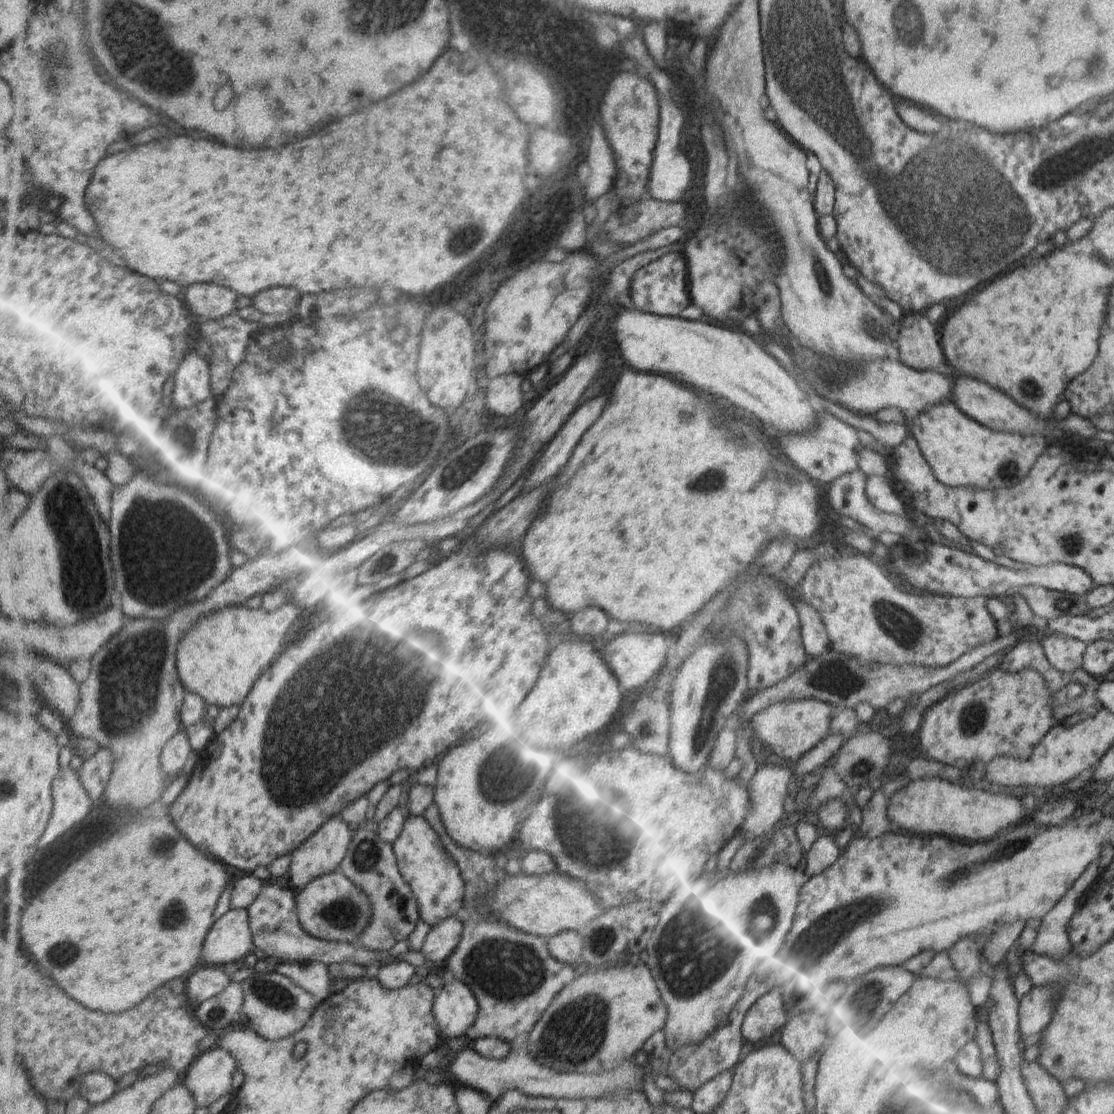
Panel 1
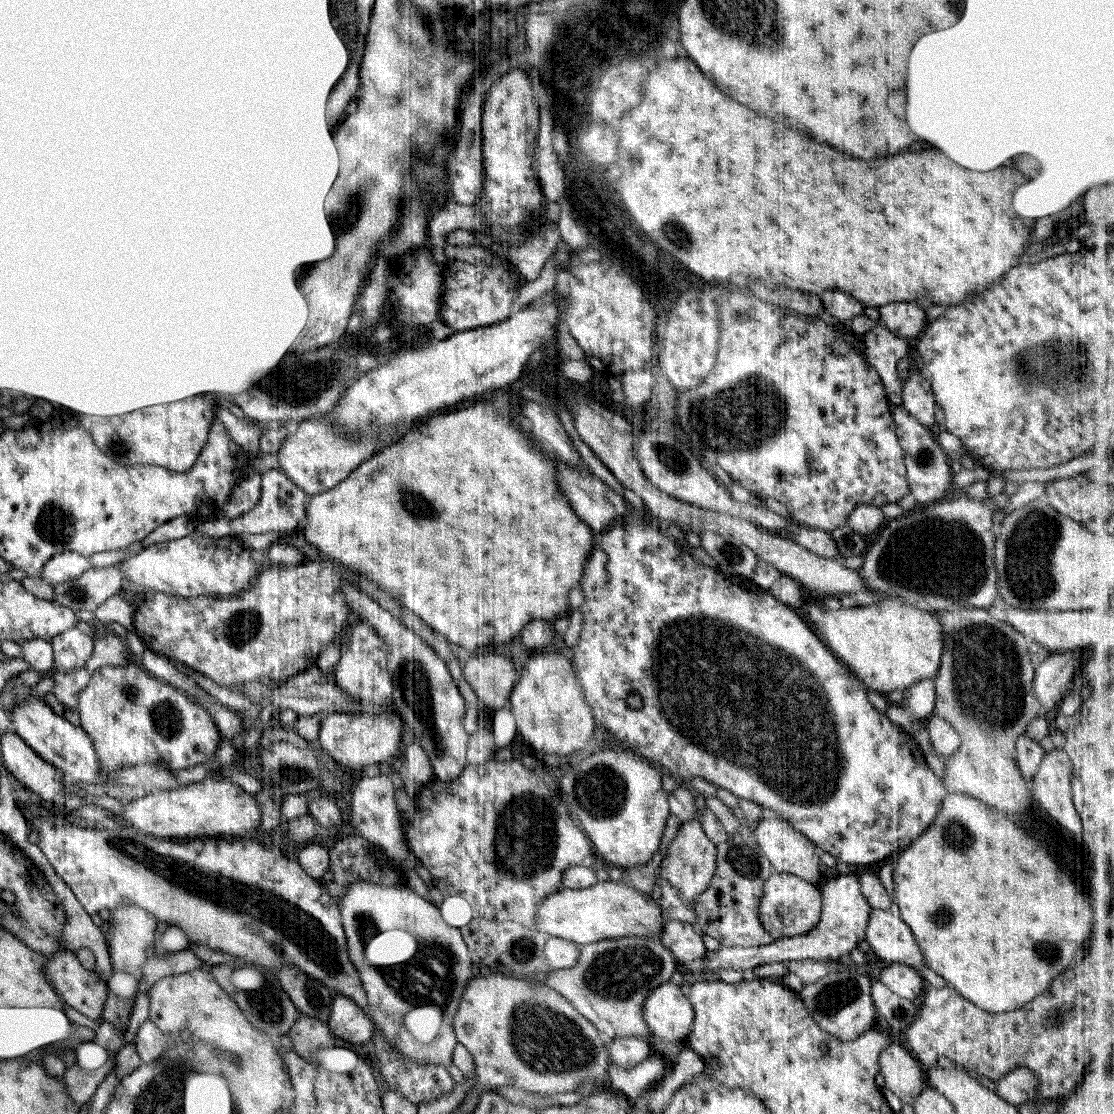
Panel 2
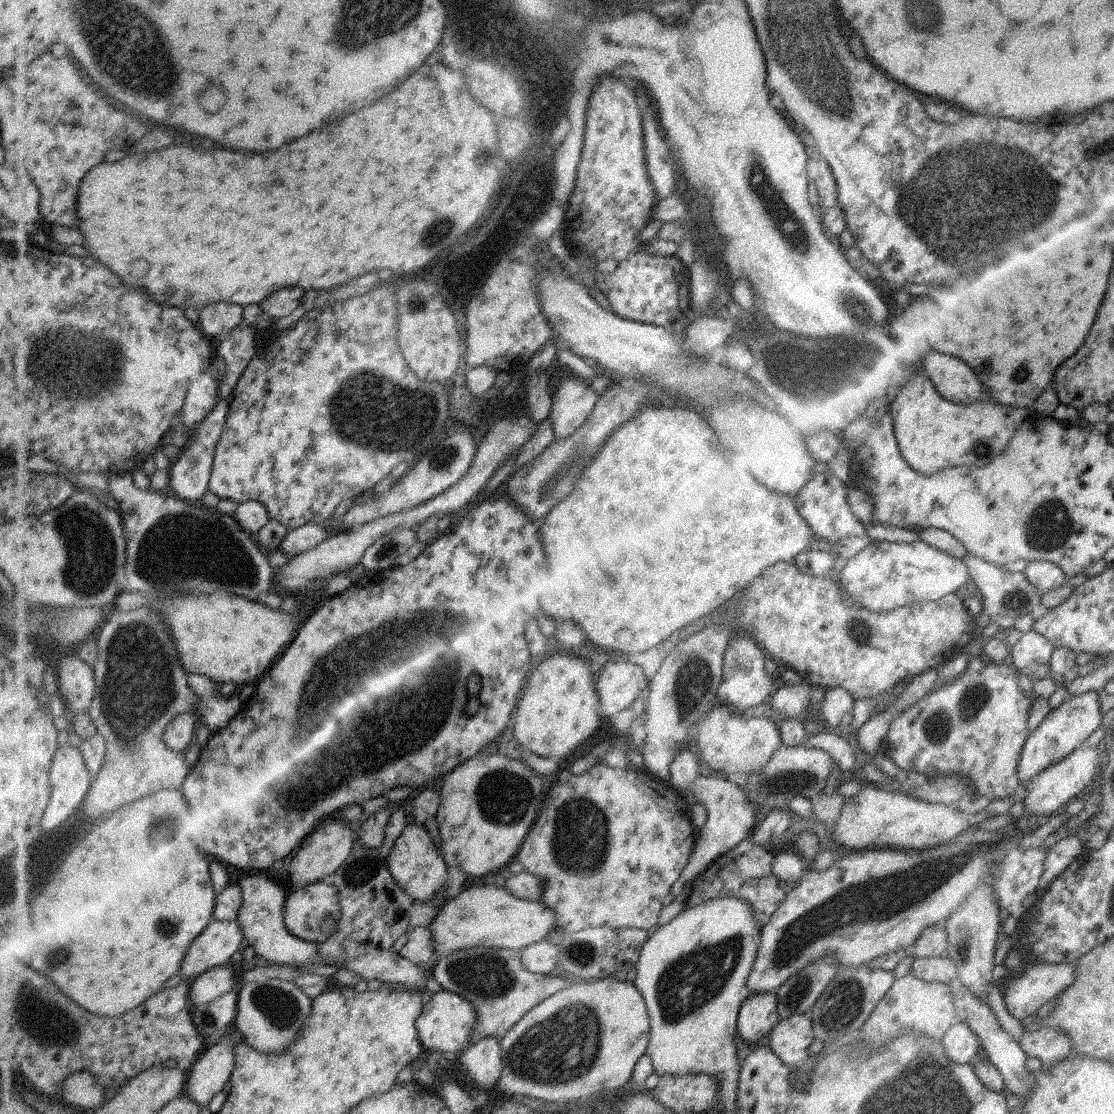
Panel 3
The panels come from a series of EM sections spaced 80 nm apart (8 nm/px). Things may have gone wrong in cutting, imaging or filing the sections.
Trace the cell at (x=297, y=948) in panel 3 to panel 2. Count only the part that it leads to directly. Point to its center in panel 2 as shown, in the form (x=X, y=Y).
(x=845, y=912)

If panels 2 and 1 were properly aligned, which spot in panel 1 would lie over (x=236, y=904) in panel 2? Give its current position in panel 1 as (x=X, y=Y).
(x=893, y=908)

